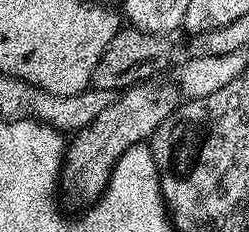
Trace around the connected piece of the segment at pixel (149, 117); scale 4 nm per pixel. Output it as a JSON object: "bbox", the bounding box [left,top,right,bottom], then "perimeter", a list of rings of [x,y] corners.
{"bbox":[61,83,181,207],"perimeter":[[[159,83],[133,85],[129,89],[122,90],[117,103],[109,103],[109,107],[105,107],[105,111],[101,111],[101,115],[97,115],[97,119],[93,119],[93,123],[89,123],[89,127],[80,129],[70,138],[63,154],[63,172],[61,174],[61,197],[64,202],[67,200],[71,205],[83,205],[82,207],[94,205],[107,190],[111,172],[115,170],[115,164],[119,162],[121,155],[125,155],[125,151],[129,151],[129,147],[150,142],[157,127],[161,127],[161,123],[165,123],[165,119],[169,119],[169,115],[173,115],[173,111],[179,108],[181,94],[174,84],[155,84]]]}

